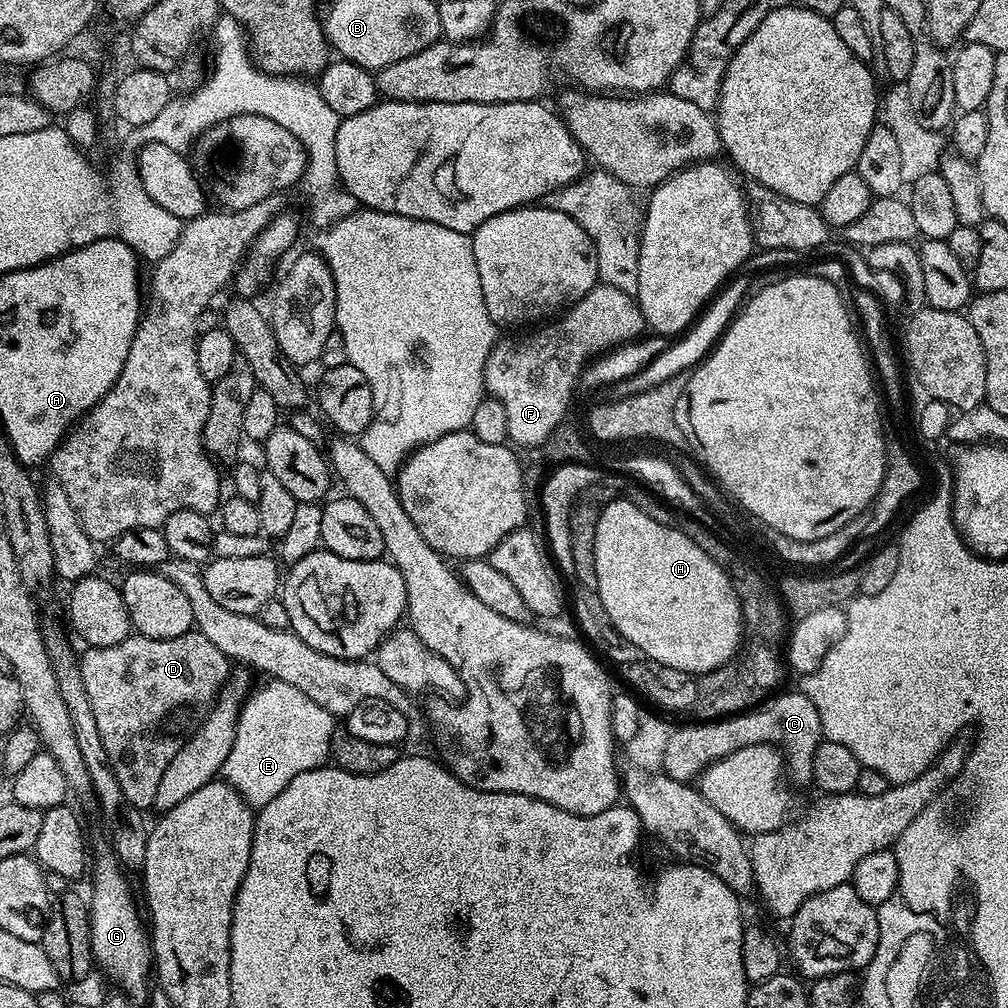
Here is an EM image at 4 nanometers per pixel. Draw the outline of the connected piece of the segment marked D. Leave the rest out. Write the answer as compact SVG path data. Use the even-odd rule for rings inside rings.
M197 630L182 634L178 638L170 638L169 640L159 640L158 638L133 634L126 637L122 642L118 642L118 646L85 647L83 651L84 656L81 655L79 657L82 682L86 686L86 694L90 698L90 706L94 706L94 722L102 734L102 746L106 746L106 758L114 770L114 778L118 778L118 786L122 786L126 798L135 808L141 810L151 809L156 803L158 781L162 779L166 766L170 766L170 758L174 758L174 754L178 754L178 750L182 750L184 743L196 731L198 721L207 716L213 704L216 703L217 696L224 691L229 683L228 665L230 665L230 660L227 656L224 656L222 651L218 650L218 647L214 646L214 643L210 642L208 638L204 637Z

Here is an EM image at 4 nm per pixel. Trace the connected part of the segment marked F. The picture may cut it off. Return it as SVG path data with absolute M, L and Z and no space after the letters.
M597 283L596 287L590 289L581 300L571 305L568 314L561 324L545 323L540 326L545 328L540 328L537 332L528 332L525 336L512 336L509 340L497 339L496 345L490 350L490 358L486 358L484 387L491 399L502 402L502 407L506 410L508 440L513 445L543 445L549 434L560 424L565 423L567 416L564 415L568 412L572 391L577 391L580 374L589 361L593 361L601 354L609 353L621 344L643 337L646 332L644 315L636 303L635 296L622 294L622 290L614 290L614 286Z

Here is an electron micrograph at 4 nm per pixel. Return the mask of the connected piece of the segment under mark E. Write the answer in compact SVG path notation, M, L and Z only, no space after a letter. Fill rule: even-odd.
M273 679L243 701L236 720L234 746L222 769L223 779L253 810L274 802L300 773L323 767L331 755L336 718L298 688Z

